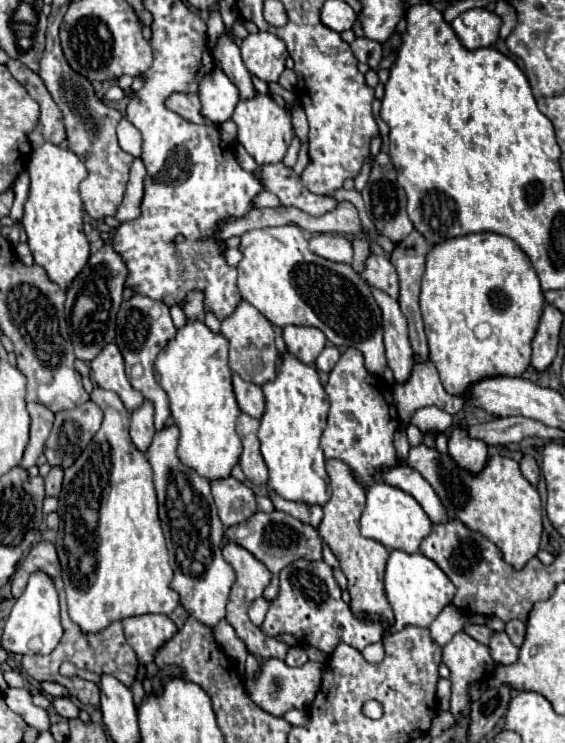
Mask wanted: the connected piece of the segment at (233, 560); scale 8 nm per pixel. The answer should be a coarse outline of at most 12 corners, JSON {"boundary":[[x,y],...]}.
{"boundary":[[225,546],[235,572],[225,620],[257,658],[279,658],[287,644],[265,638],[249,604],[271,582],[269,570],[241,546]]}

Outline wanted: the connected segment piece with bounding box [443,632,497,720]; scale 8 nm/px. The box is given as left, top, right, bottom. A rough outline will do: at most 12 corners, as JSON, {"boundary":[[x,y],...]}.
{"boundary":[[465,632],[443,646],[451,670],[451,714],[469,714],[469,682],[497,664]]}

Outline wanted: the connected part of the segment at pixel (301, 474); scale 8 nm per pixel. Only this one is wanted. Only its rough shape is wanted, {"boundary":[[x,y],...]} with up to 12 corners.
{"boundary":[[285,352],[263,384],[259,426],[269,488],[323,506],[319,446],[327,394],[317,370]]}

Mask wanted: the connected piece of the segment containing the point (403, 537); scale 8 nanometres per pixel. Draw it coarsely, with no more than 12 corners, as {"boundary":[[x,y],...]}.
{"boundary":[[385,482],[367,490],[361,534],[419,552],[431,522],[413,496]]}

